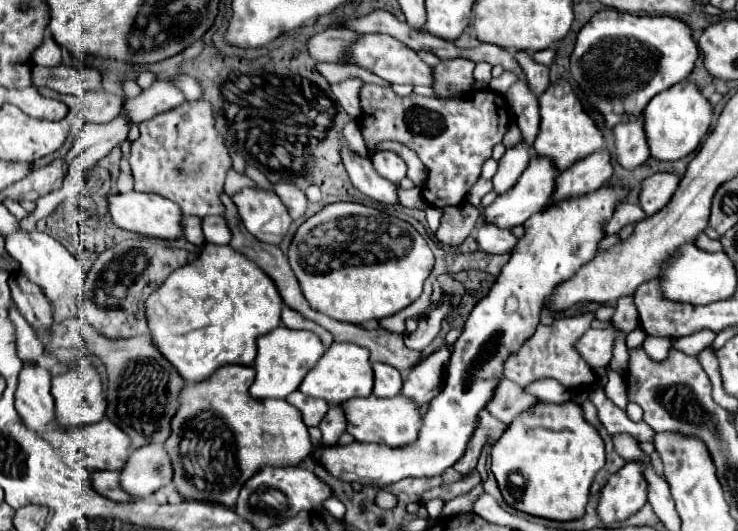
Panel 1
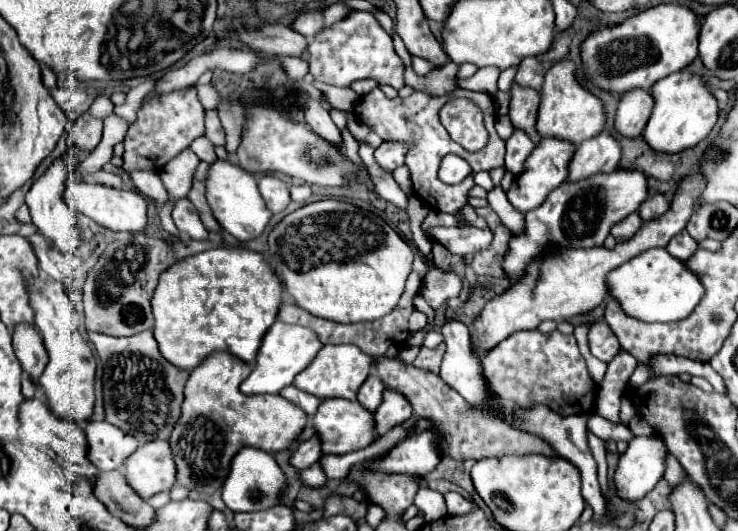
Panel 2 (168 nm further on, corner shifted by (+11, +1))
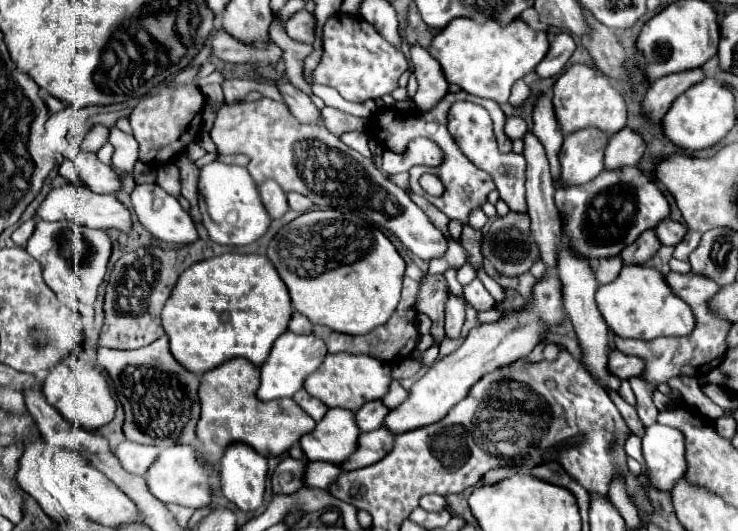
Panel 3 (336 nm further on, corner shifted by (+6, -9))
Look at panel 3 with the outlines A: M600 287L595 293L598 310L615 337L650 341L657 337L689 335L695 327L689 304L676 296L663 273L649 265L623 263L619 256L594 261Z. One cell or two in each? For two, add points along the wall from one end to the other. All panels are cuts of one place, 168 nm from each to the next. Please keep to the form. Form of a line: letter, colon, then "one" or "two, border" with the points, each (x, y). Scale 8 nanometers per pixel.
A: two, border (624, 263), (610, 282), (600, 285)

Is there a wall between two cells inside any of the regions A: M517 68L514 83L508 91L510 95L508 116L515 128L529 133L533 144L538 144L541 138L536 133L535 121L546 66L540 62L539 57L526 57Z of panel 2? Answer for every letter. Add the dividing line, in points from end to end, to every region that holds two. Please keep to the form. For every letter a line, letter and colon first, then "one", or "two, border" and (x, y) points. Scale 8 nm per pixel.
A: two, border (514, 82), (522, 86), (535, 88), (539, 92)

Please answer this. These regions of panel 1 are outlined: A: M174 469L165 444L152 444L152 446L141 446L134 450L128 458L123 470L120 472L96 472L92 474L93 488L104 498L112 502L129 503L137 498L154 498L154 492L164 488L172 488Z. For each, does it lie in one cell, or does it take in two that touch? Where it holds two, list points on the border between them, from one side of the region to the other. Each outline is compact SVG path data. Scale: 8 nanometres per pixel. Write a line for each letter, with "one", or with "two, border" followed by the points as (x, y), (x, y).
A: two, border (120, 472), (120, 484), (135, 498)

